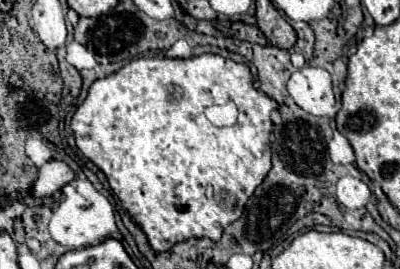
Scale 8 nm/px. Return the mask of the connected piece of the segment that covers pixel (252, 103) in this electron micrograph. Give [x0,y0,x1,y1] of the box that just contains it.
[71,54,277,252]

